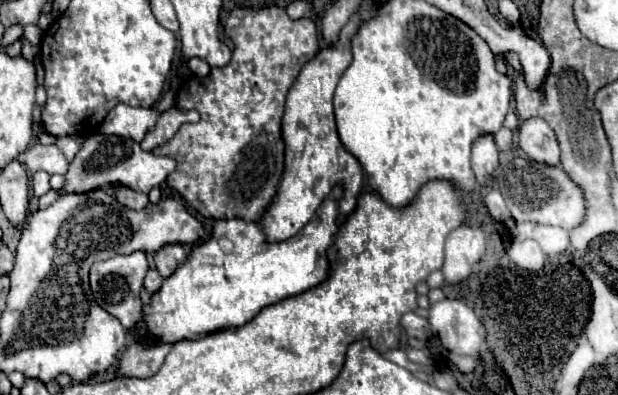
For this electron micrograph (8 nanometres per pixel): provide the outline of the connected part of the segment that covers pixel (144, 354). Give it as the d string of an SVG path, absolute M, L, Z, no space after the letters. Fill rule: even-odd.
M150 342L130 344L120 356L116 376L150 378L164 364L164 358L170 352L170 348L172 348L170 344L150 344Z

